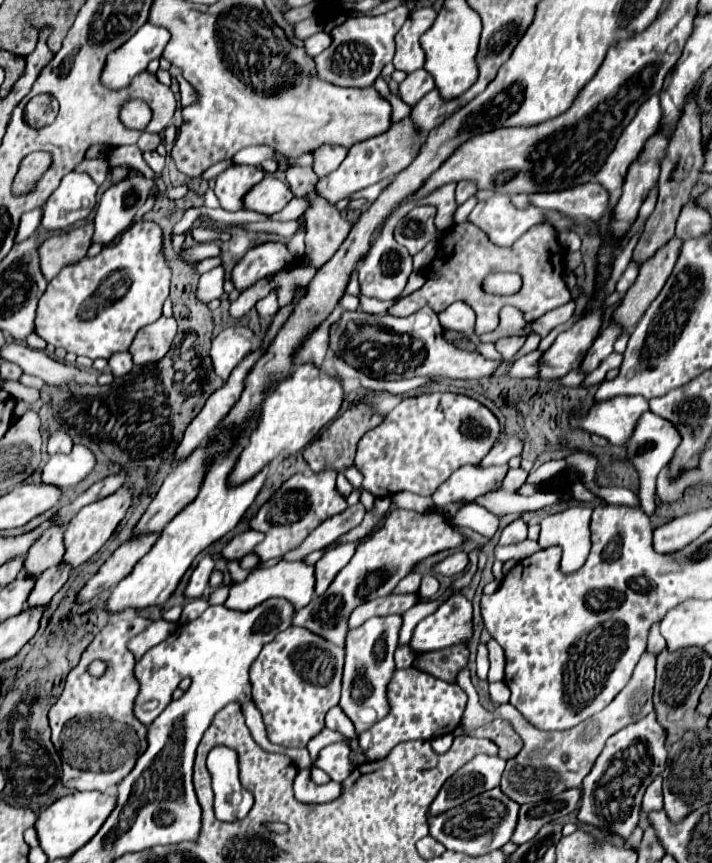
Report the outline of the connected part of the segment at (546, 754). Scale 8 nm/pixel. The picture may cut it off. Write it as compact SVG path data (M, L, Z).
M645 651L629 679L629 683L621 689L621 693L599 713L595 713L593 717L585 719L583 723L579 723L573 729L567 731L541 731L537 727L533 727L513 705L499 705L493 713L483 709L481 703L477 701L475 695L475 687L469 683L469 669L463 669L457 675L457 685L467 693L467 707L463 713L463 727L481 727L485 723L489 723L489 719L505 719L511 723L511 727L519 733L519 737L523 739L523 749L521 753L507 761L507 767L503 771L503 779L501 779L501 791L513 799L515 803L523 805L523 803L535 803L535 799L541 799L545 795L557 795L561 791L565 791L565 787L579 787L585 779L585 775L591 771L597 755L601 753L605 741L617 733L621 727L635 723L637 719L643 719L651 709L654 709L653 690L656 677L656 656L649 651Z

